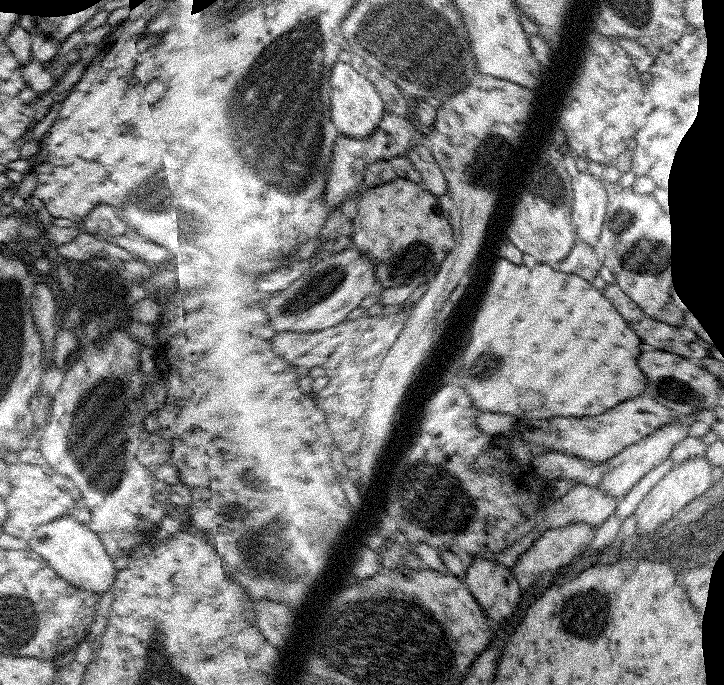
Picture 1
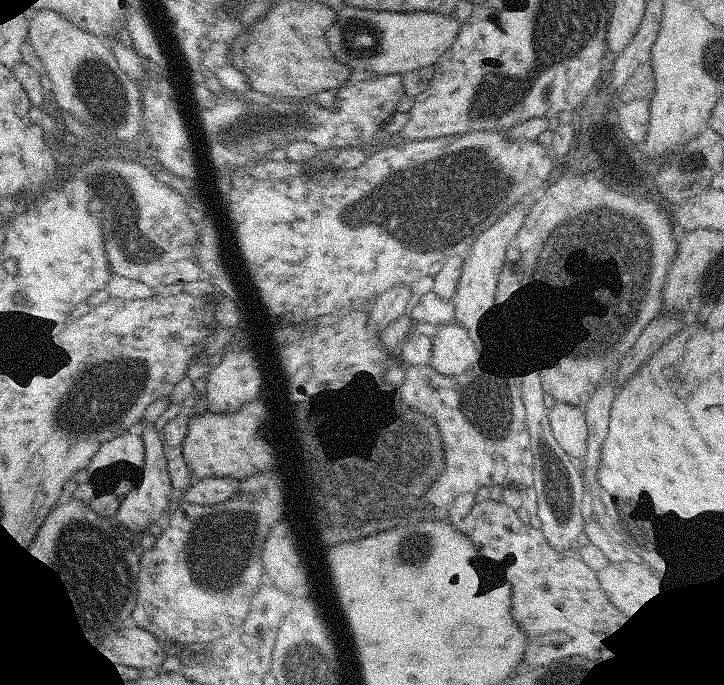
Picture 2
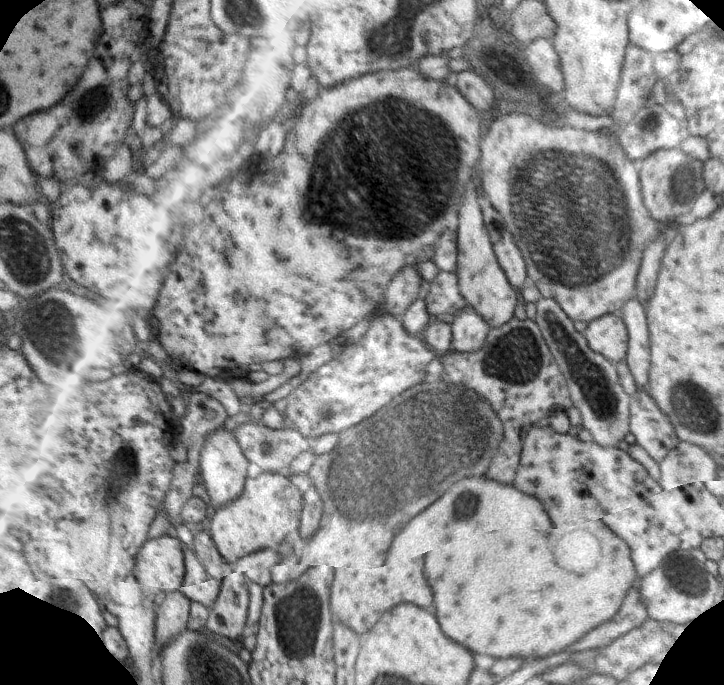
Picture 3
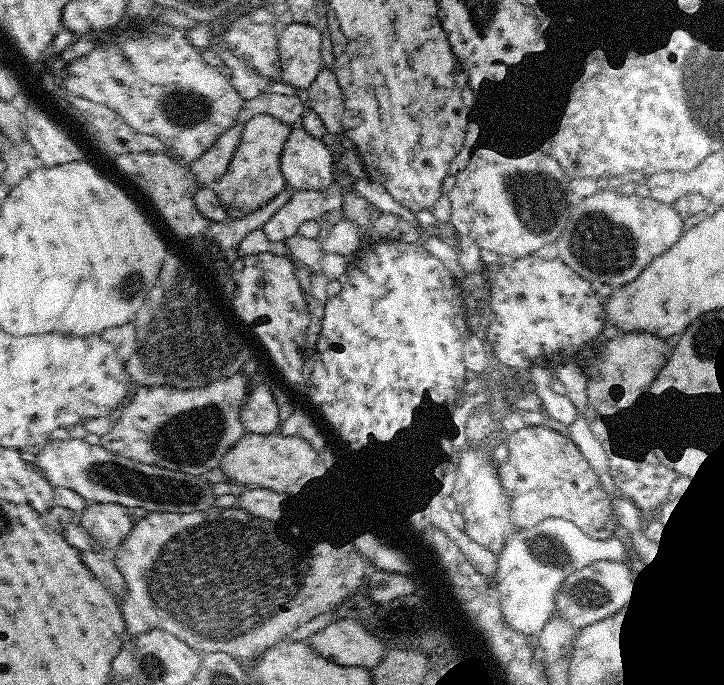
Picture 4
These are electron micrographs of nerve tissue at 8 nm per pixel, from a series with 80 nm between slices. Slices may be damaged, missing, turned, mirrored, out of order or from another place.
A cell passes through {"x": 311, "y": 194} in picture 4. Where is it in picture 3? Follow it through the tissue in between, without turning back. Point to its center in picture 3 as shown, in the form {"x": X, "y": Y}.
{"x": 271, "y": 448}

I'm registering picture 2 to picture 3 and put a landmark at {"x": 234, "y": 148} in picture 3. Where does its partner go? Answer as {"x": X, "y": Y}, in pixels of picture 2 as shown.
{"x": 304, "y": 151}

